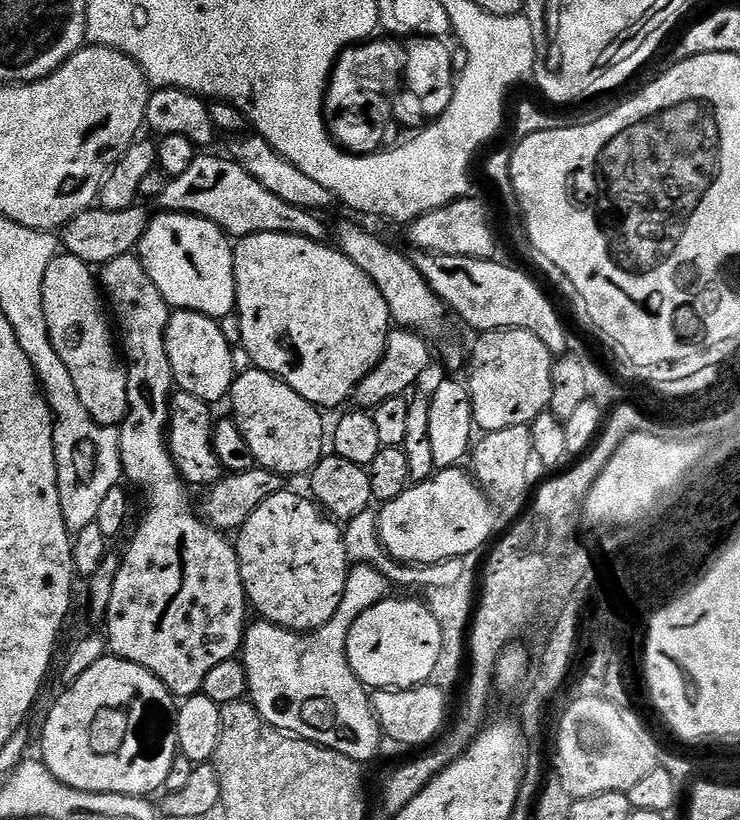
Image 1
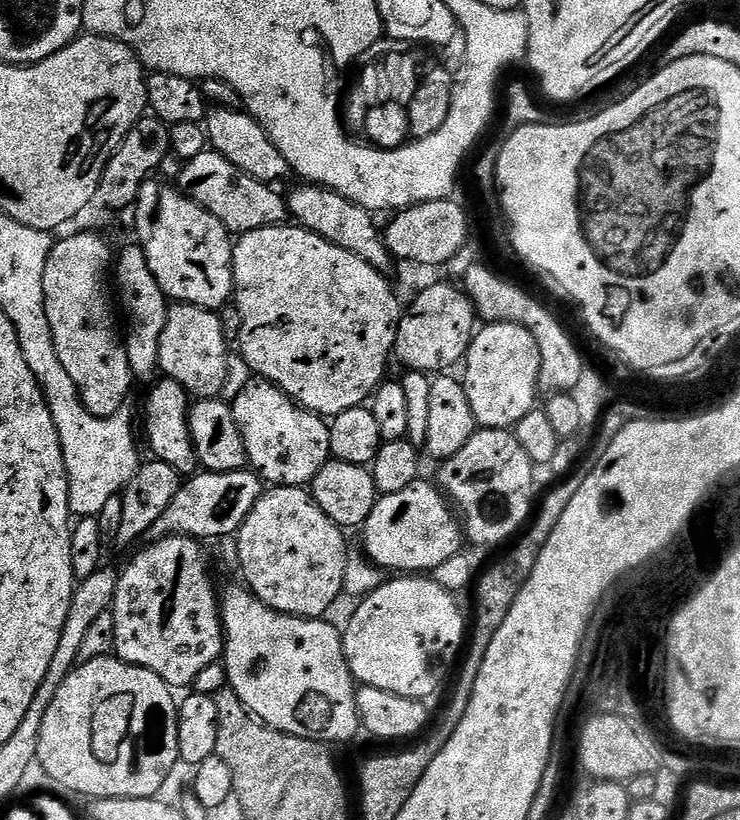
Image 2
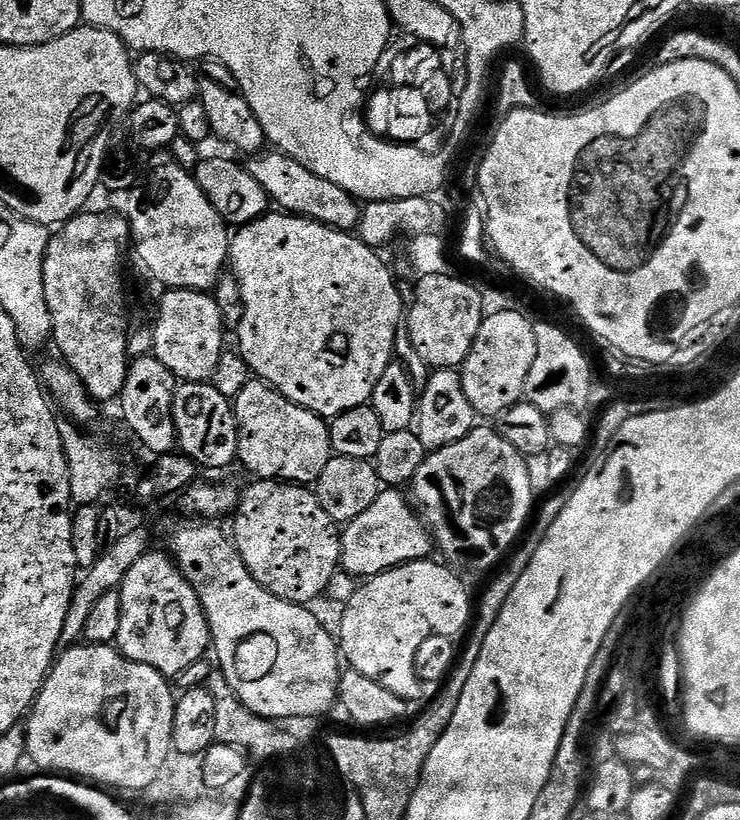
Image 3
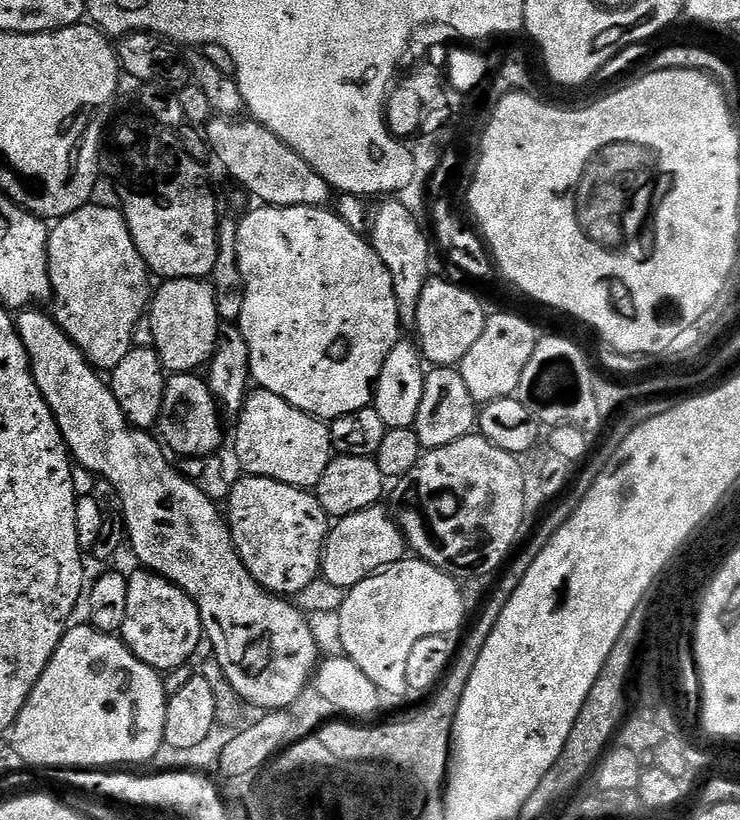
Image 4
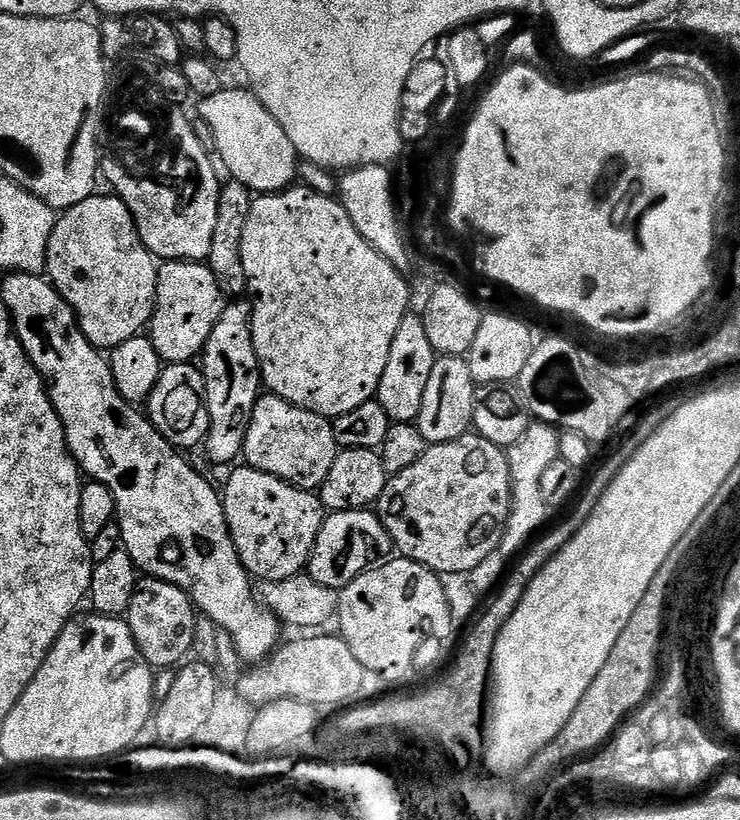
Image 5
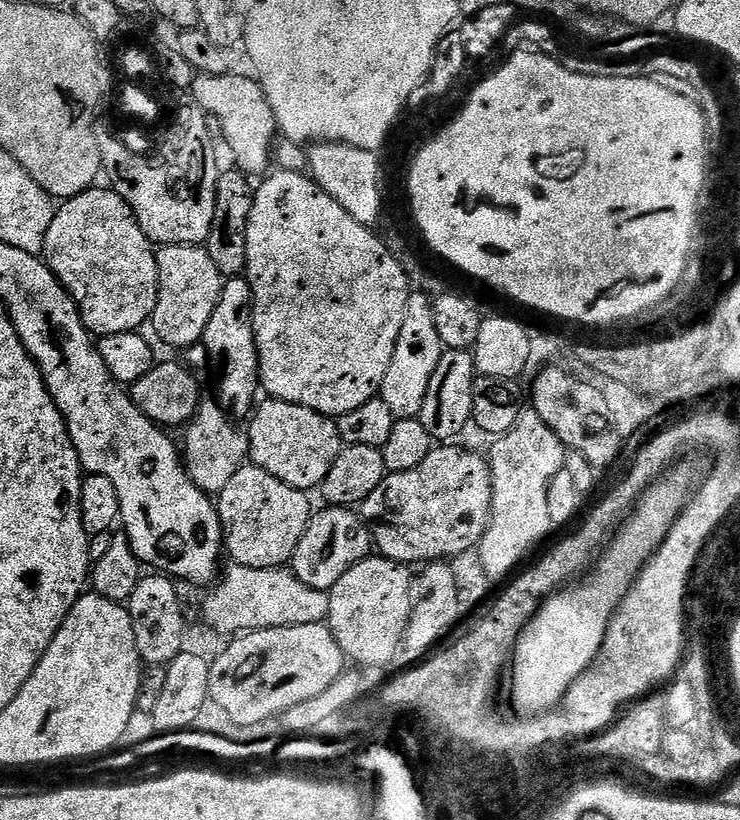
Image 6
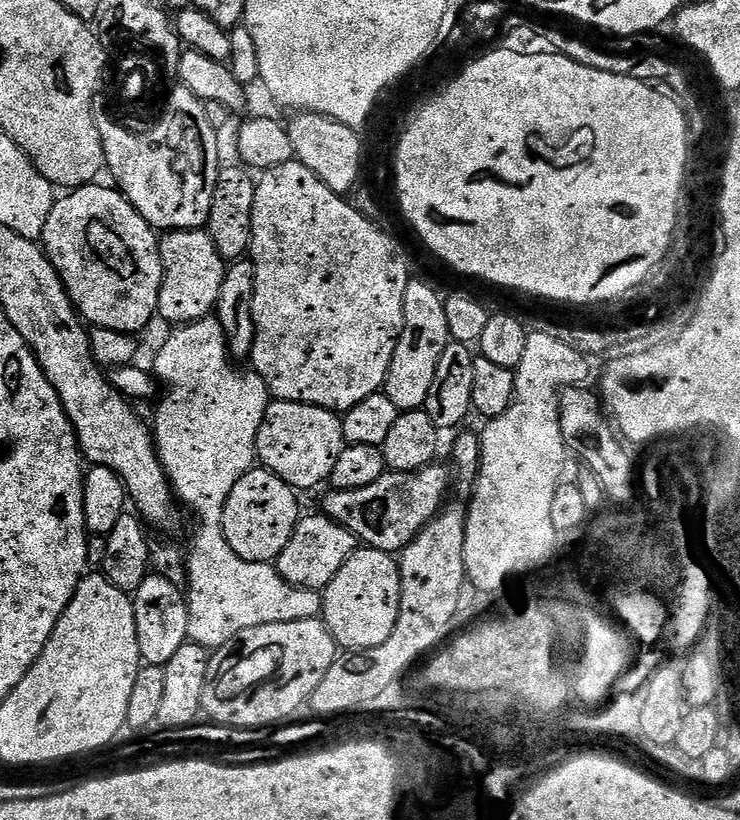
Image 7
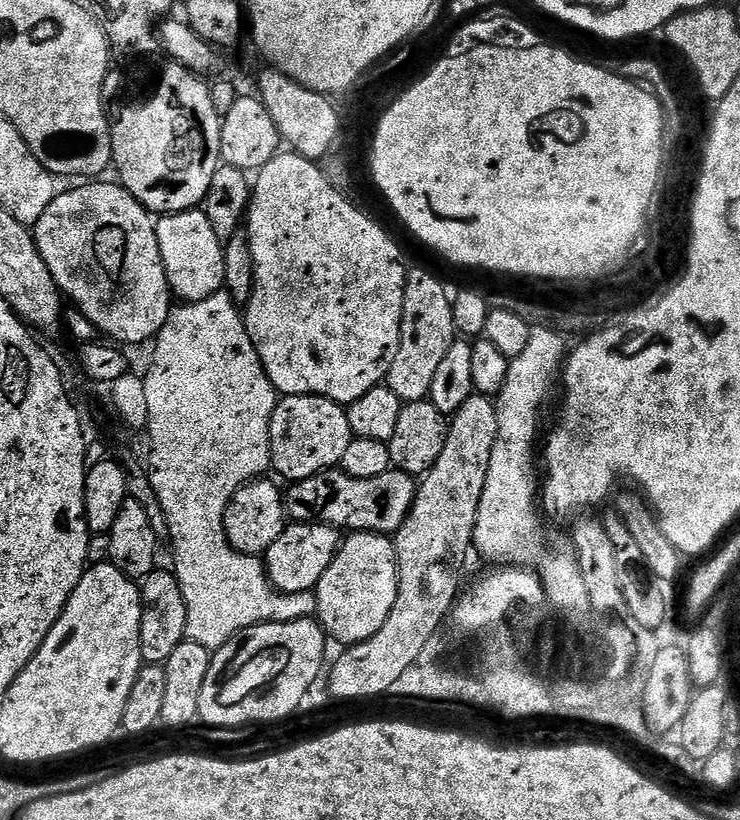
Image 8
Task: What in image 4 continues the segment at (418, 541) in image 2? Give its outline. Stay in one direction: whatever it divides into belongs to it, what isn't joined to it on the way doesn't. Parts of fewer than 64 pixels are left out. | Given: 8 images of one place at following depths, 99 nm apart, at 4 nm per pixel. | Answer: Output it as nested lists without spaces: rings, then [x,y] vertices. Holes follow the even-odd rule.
[[[384,506],[367,508],[335,521],[328,529],[324,557],[320,560],[323,579],[345,590],[358,586],[367,576],[396,564],[406,556],[405,536]]]

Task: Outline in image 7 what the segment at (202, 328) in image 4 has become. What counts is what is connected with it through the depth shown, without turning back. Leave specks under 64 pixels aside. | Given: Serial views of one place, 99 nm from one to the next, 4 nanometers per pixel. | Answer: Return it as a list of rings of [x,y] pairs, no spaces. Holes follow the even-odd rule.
[[[199,228],[166,232],[159,237],[160,257],[164,267],[162,290],[158,298],[158,316],[168,326],[179,326],[209,319],[219,302],[226,261],[220,256],[210,234]]]

